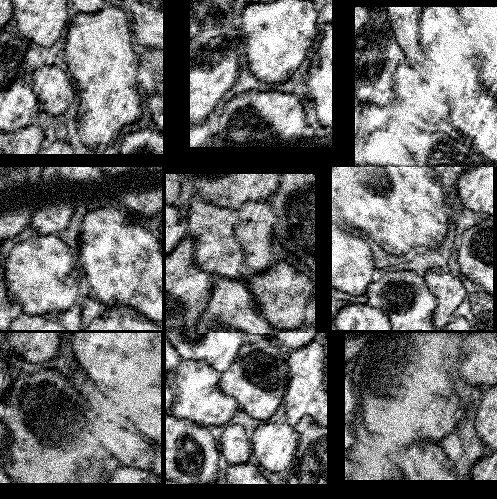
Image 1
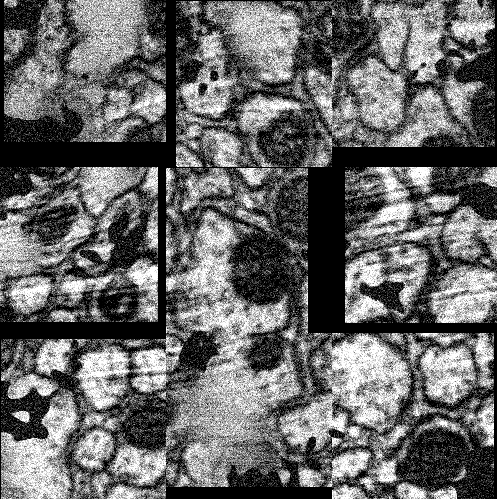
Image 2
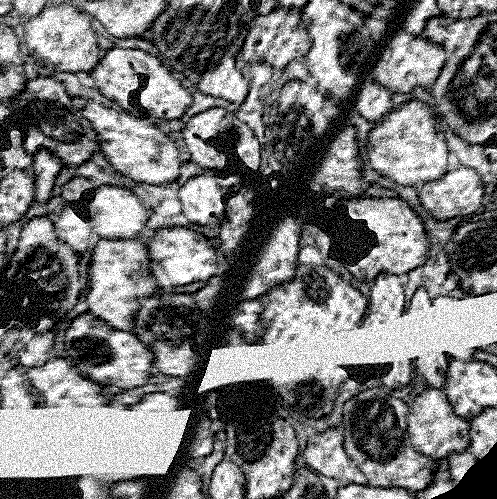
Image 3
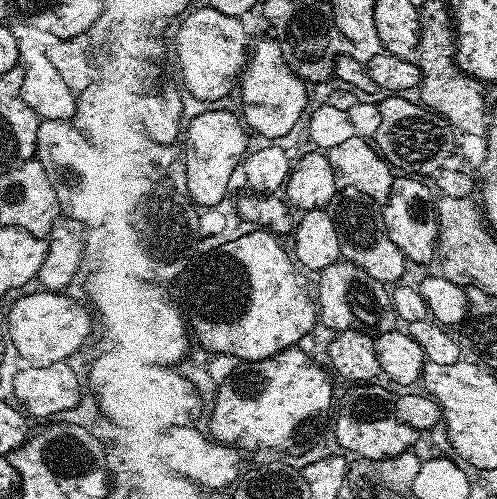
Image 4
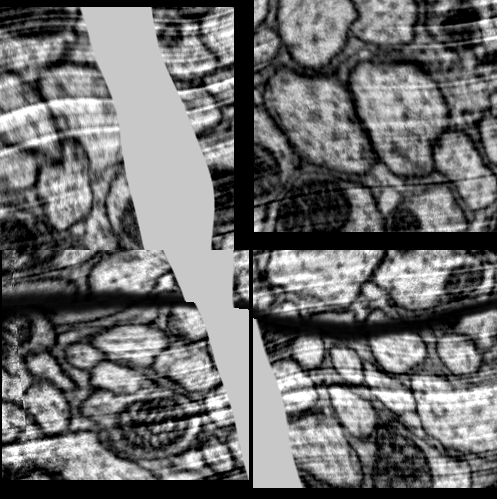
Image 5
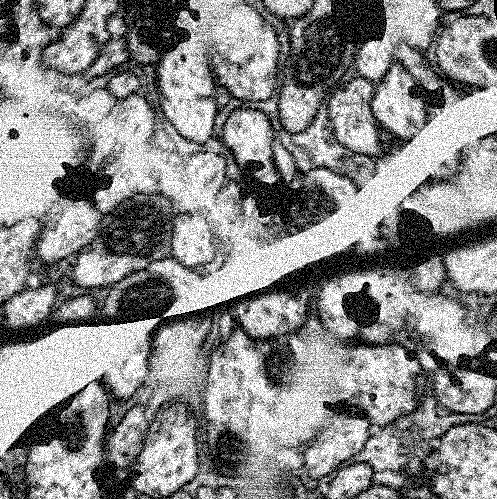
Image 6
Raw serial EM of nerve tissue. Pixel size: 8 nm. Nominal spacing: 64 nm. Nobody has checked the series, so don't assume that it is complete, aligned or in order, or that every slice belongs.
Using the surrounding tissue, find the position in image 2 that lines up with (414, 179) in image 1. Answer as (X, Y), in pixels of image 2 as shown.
(229, 347)

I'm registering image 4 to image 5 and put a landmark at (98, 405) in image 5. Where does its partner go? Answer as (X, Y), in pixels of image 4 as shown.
(394, 106)

